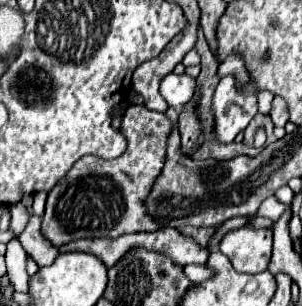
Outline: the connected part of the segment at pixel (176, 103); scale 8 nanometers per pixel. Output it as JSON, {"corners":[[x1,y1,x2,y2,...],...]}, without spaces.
{"corners":[[169,73,161,81,161,95,175,109,181,109,185,103,189,103,193,93,195,93,195,79,189,77,187,73,183,75]]}

